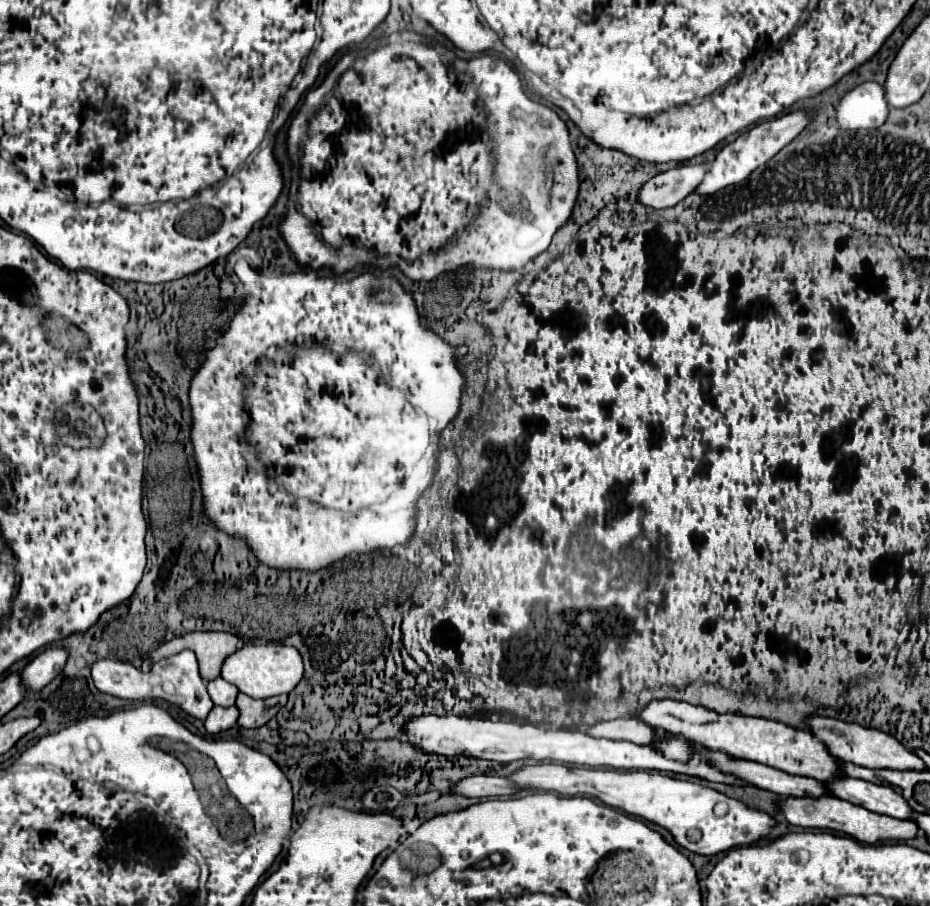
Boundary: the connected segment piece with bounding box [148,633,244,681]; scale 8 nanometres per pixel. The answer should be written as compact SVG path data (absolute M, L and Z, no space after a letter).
M186 633L172 641L162 643L156 651L150 653L150 661L156 663L164 657L172 657L184 649L192 649L198 657L200 675L204 681L212 681L220 677L222 663L228 655L242 649L244 643L232 633Z

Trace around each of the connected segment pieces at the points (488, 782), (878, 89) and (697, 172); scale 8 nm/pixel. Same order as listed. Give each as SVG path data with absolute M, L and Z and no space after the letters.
M472 775L464 777L456 783L450 785L452 795L462 795L462 797L496 797L496 795L512 795L516 789L504 781L504 777L490 777L490 775Z
M862 83L848 91L834 113L834 123L844 131L876 129L886 121L888 105L884 103L884 89L878 83Z
M686 165L658 173L640 187L636 203L652 209L674 207L678 201L682 201L686 195L690 195L696 189L696 183L700 183L704 171L706 171L704 165L696 167Z

